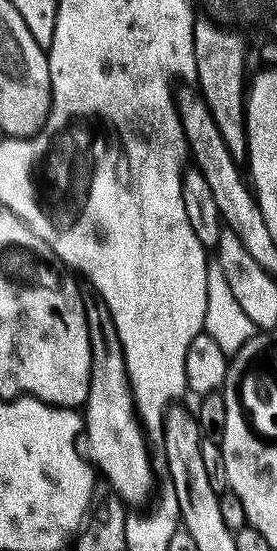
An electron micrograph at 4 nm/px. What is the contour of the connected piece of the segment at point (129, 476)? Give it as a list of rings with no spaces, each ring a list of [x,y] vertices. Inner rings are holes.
[[[105,325],[93,336],[90,394],[84,404],[84,443],[90,446],[89,458],[99,472],[106,474],[111,491],[126,505],[142,503],[154,487],[154,471],[150,468],[150,451],[138,424],[136,400],[126,374],[126,356],[113,326]]]

